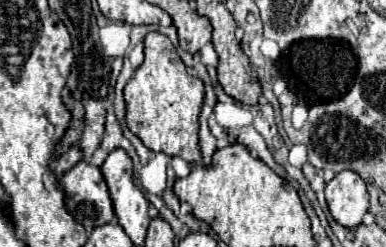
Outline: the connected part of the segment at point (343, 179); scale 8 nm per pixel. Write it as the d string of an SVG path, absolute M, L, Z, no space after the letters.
M352 170L336 174L326 184L326 202L332 218L352 230L362 222L362 216L368 212L368 192L364 180Z

